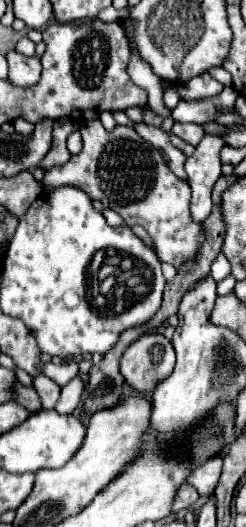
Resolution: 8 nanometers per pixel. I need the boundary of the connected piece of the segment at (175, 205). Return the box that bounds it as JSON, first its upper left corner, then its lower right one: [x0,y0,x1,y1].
[44,119,204,269]

